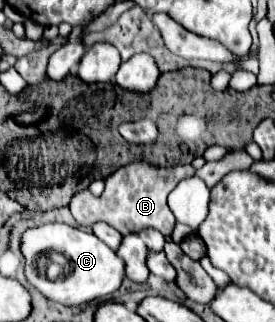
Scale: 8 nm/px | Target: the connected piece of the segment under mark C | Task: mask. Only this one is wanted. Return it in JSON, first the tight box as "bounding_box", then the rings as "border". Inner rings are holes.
{"bounding_box":[22,223,124,305],"border":[[[48,223],[28,229],[22,235],[22,253],[26,257],[28,281],[48,299],[62,305],[82,305],[114,293],[124,281],[124,263],[94,233],[64,225]]]}

